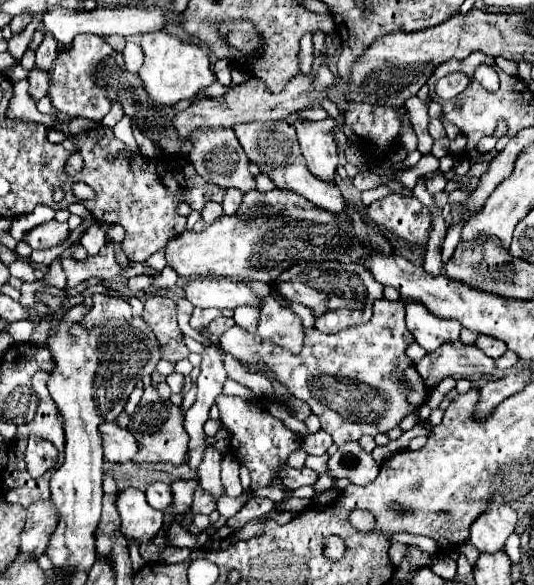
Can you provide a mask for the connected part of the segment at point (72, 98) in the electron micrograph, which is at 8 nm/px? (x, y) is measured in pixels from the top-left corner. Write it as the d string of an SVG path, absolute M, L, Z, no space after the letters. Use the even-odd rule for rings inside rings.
M78 34L72 42L72 50L64 52L54 62L52 82L50 82L50 92L48 92L52 106L70 118L78 116L78 118L100 122L110 112L110 100L106 98L106 92L90 80L90 74L92 70L96 70L96 62L102 62L110 54L112 54L112 48L104 38L96 34Z

